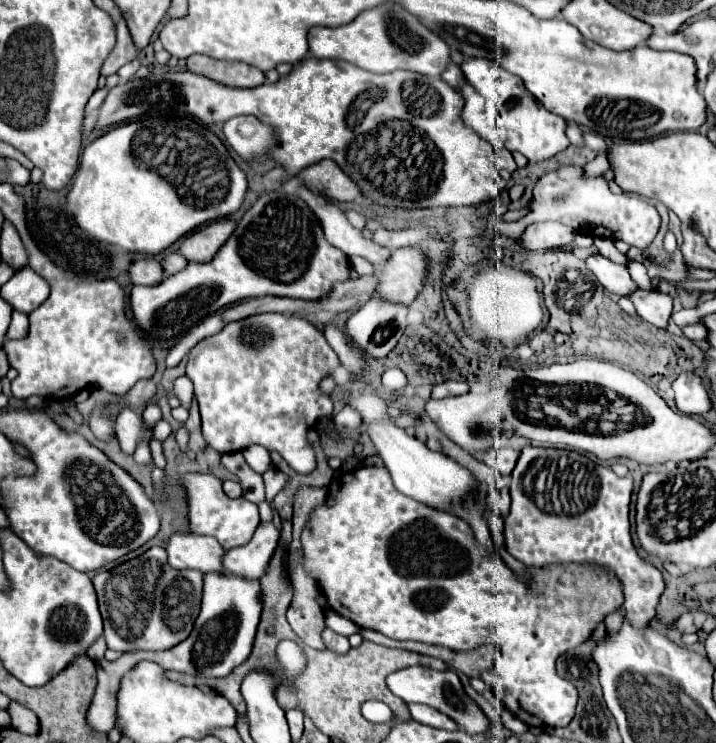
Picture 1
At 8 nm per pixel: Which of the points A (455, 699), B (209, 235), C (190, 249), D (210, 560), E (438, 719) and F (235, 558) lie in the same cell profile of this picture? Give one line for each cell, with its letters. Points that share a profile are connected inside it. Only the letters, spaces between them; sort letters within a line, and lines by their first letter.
A
B C
D
E
F

